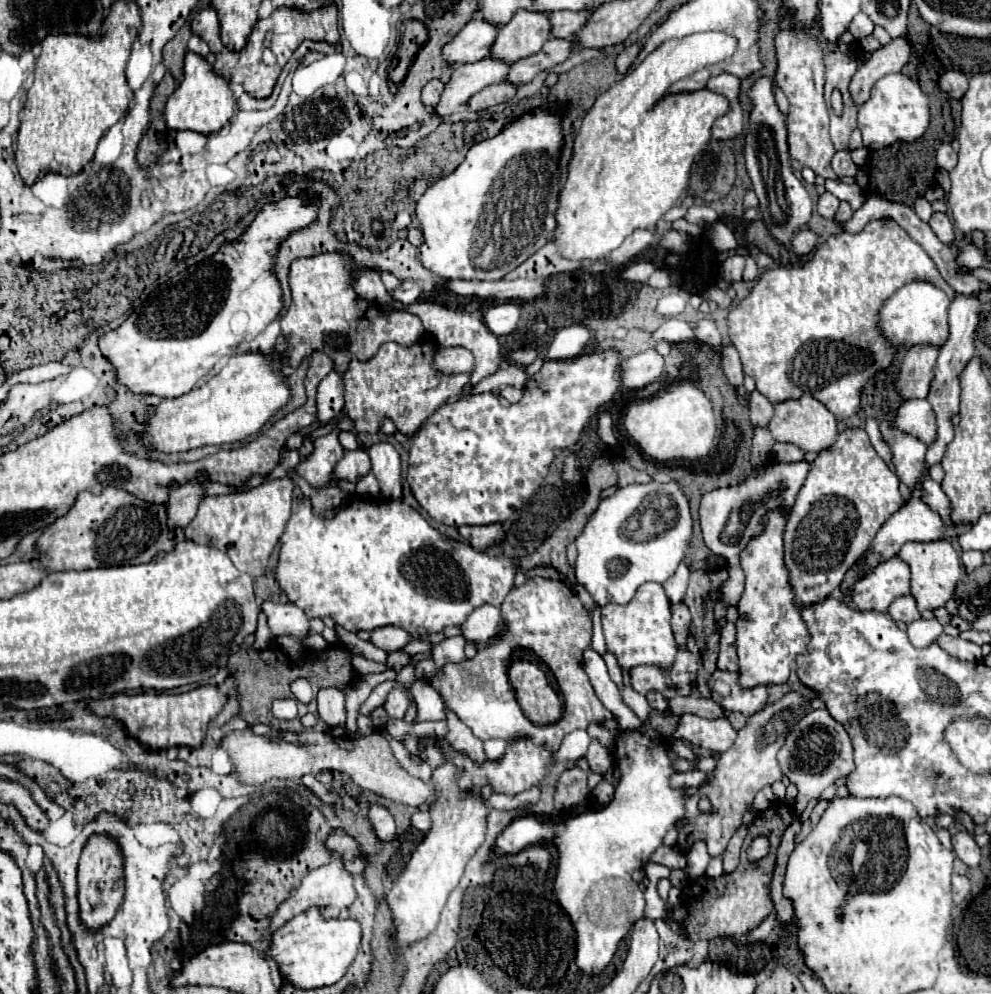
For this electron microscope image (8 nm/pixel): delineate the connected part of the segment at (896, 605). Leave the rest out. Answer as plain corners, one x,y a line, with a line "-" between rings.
910,595
906,597
898,597
892,605
890,605
890,611
888,615
894,619
894,621
904,621
904,623
912,623
916,619
920,619
920,611
914,603
914,599

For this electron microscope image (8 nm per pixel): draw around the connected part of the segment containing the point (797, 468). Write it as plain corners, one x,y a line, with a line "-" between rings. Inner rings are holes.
798,461
798,463
786,463
786,465
770,465
766,469
754,471
746,477
746,481
726,487
726,489
716,489
706,495
702,495
700,501
700,525
702,525
702,535
706,541
706,547
712,549
714,553
722,555
728,559
728,573
730,579
742,579
742,569
740,569
740,551
746,547
746,543
756,537
762,531
762,515
776,509
784,507
790,509
806,475
810,471
810,463

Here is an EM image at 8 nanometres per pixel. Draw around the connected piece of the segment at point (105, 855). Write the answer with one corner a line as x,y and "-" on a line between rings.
92,835
86,841
86,847
80,855
78,865
78,901
80,901
80,917
86,927
98,929
112,921
124,897
124,875
122,875
124,855
116,839
108,835

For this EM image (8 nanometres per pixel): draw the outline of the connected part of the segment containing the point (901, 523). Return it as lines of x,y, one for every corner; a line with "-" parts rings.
916,485
916,487
910,489
910,499
908,499
908,501
880,527
880,531
876,533
876,537
874,537
874,541
872,541
872,547
870,547
868,553
864,555
866,567
874,567
874,565
878,565
880,561
886,561
886,559
894,557
894,555
900,551
900,547
902,547
904,543
908,543
908,541
938,541
938,539
942,539
942,537
952,539
968,532
971,528
972,525
968,524
953,527
944,525
942,517
940,517
934,509
930,509
928,503
922,501
922,489

